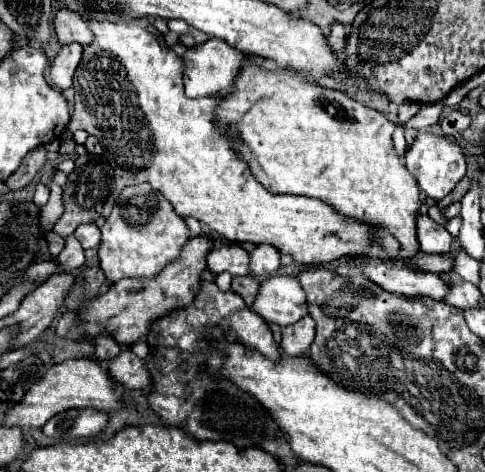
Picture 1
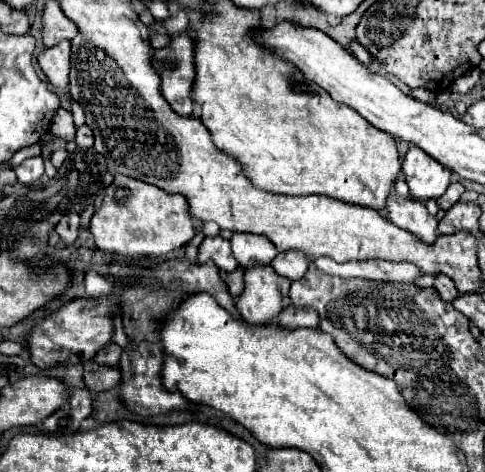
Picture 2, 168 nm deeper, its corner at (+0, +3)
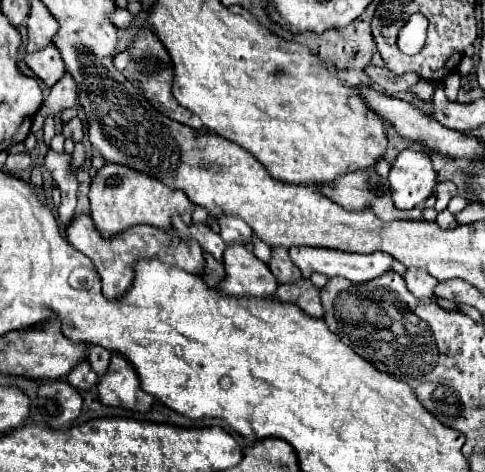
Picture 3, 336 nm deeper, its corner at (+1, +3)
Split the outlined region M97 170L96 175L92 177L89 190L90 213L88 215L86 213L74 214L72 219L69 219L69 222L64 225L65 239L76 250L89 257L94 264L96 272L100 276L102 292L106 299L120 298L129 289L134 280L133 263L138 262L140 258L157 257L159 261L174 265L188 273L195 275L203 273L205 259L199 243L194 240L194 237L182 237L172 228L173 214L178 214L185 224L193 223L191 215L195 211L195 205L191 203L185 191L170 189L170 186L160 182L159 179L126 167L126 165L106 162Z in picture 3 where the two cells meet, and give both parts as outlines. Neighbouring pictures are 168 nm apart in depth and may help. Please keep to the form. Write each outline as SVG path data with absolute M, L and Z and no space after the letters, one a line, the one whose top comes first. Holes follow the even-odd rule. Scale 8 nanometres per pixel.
M106 162L97 170L96 175L92 177L89 190L91 205L89 215L102 237L109 238L125 231L127 227L138 225L159 227L164 231L171 230L173 214L178 214L185 224L193 223L191 215L195 211L195 205L191 203L185 191L170 189L170 186L160 182L159 179L126 165Z
M86 213L74 214L69 222L64 224L66 228L66 240L89 257L94 264L102 283L102 292L106 299L120 298L131 286L134 280L133 263L140 258L157 257L159 261L174 265L188 273L202 274L205 267L203 250L194 237L182 237L175 229L164 231L159 227L150 225L138 225L127 227L125 231L117 233L109 238L104 238L95 227L91 216Z

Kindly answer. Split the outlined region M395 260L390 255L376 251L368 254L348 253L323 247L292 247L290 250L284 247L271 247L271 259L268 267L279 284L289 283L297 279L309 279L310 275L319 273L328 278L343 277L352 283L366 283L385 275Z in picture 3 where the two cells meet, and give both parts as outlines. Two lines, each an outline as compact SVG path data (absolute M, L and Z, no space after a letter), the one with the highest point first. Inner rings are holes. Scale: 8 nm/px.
M307 246L292 247L289 250L289 255L291 262L298 267L299 274L302 274L305 279L309 279L310 275L314 273L322 273L322 275L326 275L328 278L343 277L343 279L357 284L366 283L376 279L376 277L380 277L380 275L385 275L395 261L390 255L379 251L361 254Z
M271 247L271 259L268 267L272 270L279 284L303 278L303 275L299 274L298 267L291 262L289 249L284 247Z

